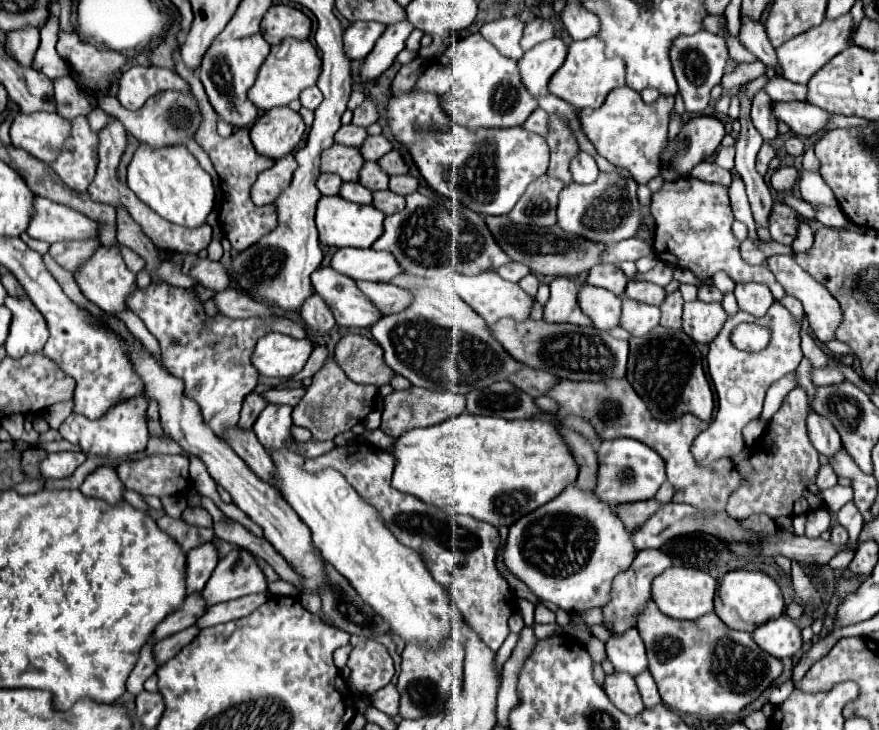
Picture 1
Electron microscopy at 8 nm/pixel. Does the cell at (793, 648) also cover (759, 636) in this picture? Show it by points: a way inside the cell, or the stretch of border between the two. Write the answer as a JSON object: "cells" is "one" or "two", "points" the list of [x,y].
{"cells":"one","points":[[792,649],[787,642]]}

